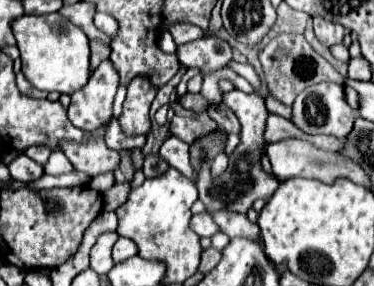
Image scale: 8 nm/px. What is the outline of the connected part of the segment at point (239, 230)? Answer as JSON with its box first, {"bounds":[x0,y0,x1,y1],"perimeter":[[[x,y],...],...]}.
{"bounds":[213,210,259,242],"perimeter":[[[219,210],[213,214],[215,224],[219,226],[221,232],[225,232],[229,238],[249,238],[259,242],[259,226],[249,222],[245,214],[235,214],[229,210]]]}

